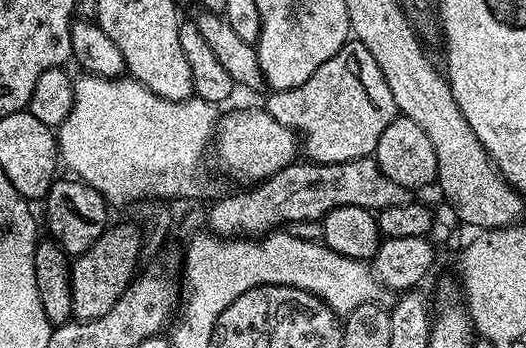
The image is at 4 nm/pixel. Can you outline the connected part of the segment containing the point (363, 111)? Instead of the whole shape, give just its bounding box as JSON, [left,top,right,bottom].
[264,41,399,163]

